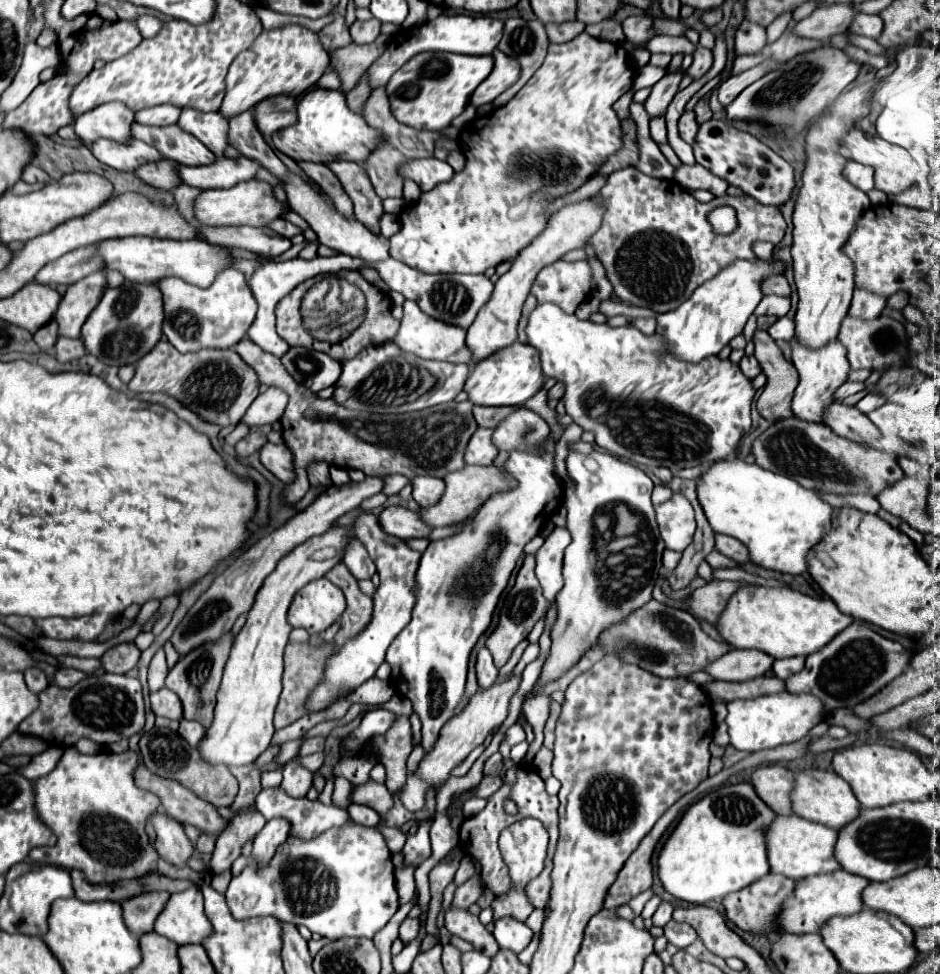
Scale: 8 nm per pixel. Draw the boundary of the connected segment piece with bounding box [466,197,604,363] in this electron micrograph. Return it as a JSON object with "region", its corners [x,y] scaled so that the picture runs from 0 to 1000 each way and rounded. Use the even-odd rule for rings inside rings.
{"region":[[[630,202],[615,206],[613,210],[600,210],[600,215],[596,215],[594,219],[589,219],[583,227],[581,237],[566,247],[553,262],[549,268],[545,268],[545,274],[540,280],[536,280],[523,299],[523,305],[519,307],[519,313],[515,313],[515,317],[511,317],[506,330],[500,334],[498,338],[498,346],[496,352],[502,358],[504,367],[502,373],[509,373],[511,369],[528,362],[534,356],[540,356],[549,350],[549,336],[551,336],[551,328],[555,323],[555,313],[564,301],[566,289],[570,286],[570,282],[574,280],[574,276],[587,272],[589,268],[598,266],[604,258],[609,256],[617,256],[623,252],[626,241],[630,241],[636,233],[638,233],[638,219],[643,219],[643,215],[638,215],[638,210],[630,210]]]}

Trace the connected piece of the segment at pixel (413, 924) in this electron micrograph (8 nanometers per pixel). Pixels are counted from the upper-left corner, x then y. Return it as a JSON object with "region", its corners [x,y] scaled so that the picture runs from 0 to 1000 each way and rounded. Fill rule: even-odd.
{"region":[[[432,941],[432,944],[428,946],[428,950],[426,950],[426,964],[428,964],[428,968],[432,970],[432,968],[436,968],[438,964],[443,964],[445,956],[447,956],[447,944],[436,944],[436,941]]]}

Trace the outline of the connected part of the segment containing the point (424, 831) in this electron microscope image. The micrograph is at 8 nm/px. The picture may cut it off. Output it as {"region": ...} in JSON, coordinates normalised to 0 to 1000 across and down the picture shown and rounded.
{"region":[[[447,847],[443,857],[434,857],[434,863],[430,868],[430,878],[432,878],[432,886],[445,890],[449,884],[453,884],[460,878],[457,872],[457,863],[455,863],[455,849]]]}

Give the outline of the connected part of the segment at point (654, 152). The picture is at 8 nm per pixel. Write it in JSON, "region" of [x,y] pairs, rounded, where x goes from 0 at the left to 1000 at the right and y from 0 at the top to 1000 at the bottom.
{"region":[[[672,106],[670,108],[672,118],[677,120],[677,130],[679,130],[679,151],[681,151],[681,165],[677,167],[677,174],[681,174],[689,182],[702,182],[702,184],[715,184],[717,182],[717,171],[709,165],[704,159],[702,151],[696,147],[691,141],[691,120],[685,108]]]}

